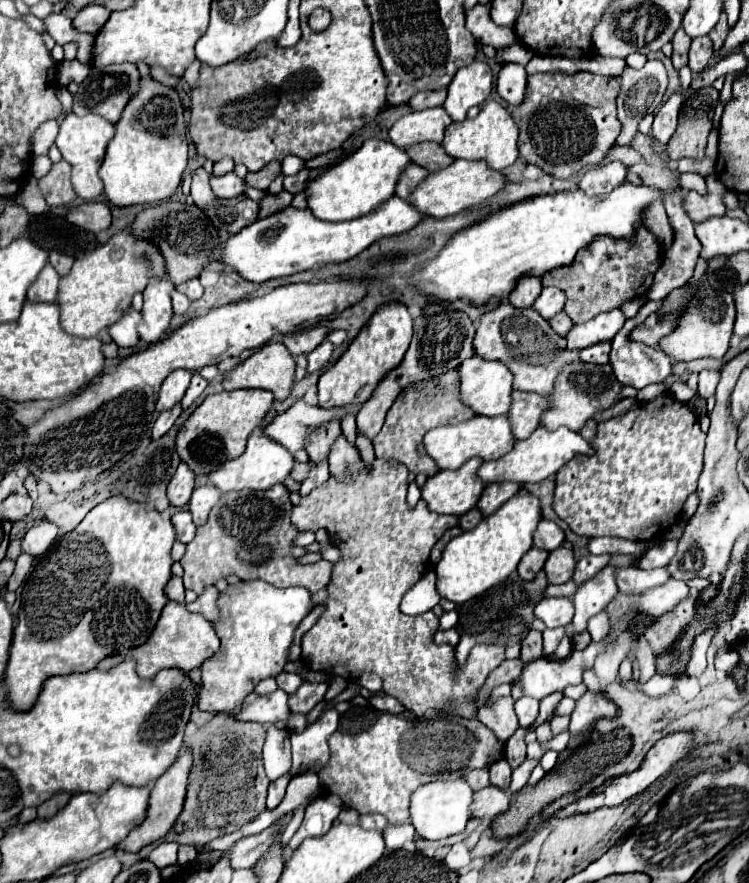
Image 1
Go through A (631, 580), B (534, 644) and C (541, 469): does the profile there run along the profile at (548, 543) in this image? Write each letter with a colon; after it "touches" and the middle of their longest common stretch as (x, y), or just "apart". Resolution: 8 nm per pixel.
A: apart
B: apart
C: apart

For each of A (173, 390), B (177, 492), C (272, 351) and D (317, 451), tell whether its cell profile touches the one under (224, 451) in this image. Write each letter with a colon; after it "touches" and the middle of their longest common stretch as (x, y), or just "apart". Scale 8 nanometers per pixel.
A: apart
B: touches (189, 467)
C: touches (251, 388)
D: apart

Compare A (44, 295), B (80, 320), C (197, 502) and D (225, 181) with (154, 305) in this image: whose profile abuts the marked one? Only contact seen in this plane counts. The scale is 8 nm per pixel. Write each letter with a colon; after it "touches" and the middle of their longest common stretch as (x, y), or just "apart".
A: apart
B: touches (150, 279)
C: apart
D: apart

